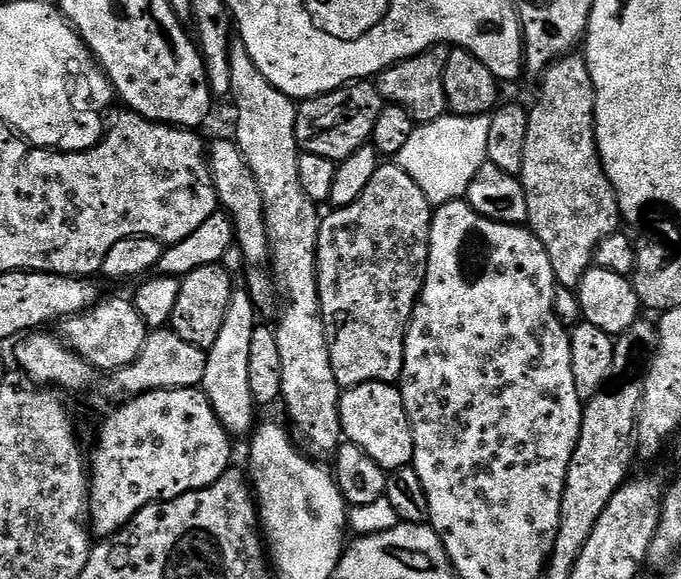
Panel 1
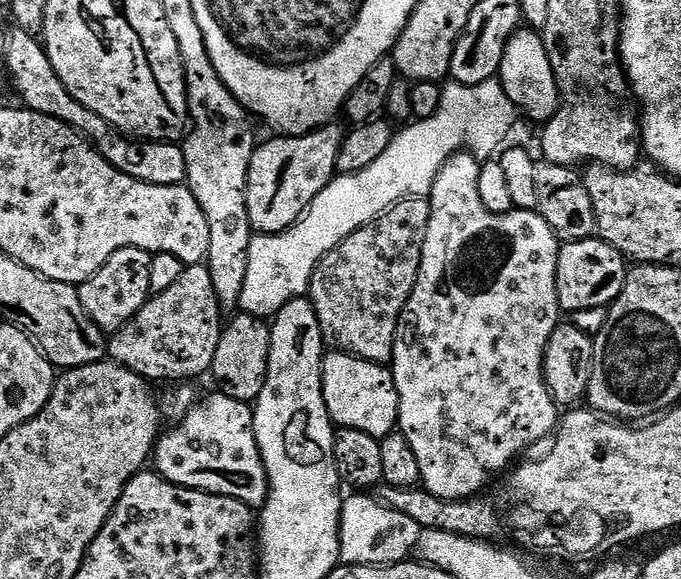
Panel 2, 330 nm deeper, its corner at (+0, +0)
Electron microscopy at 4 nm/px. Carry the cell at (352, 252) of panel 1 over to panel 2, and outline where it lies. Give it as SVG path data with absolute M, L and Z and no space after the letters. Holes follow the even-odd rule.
M424 198L398 202L379 220L362 226L320 259L312 271L308 296L329 349L391 365L400 315L420 273L431 209Z

